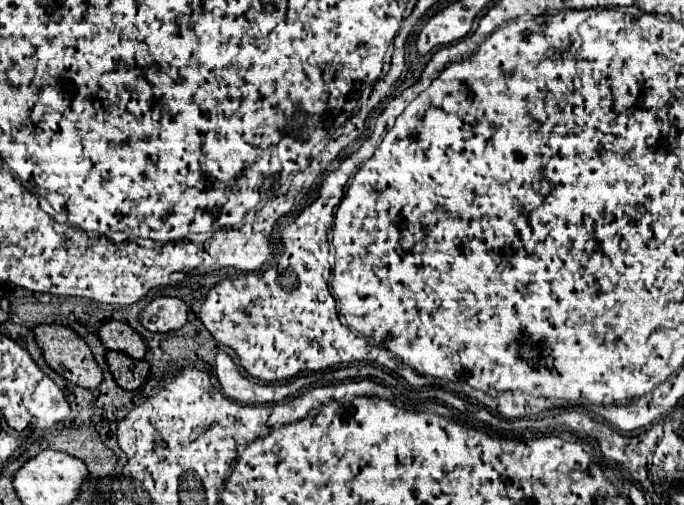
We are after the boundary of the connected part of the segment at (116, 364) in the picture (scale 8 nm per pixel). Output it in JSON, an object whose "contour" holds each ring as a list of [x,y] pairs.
{"contour":[[[107,351],[107,363],[117,385],[129,391],[141,389],[147,383],[149,373],[151,373],[151,365],[147,361],[133,359],[119,351]]]}

